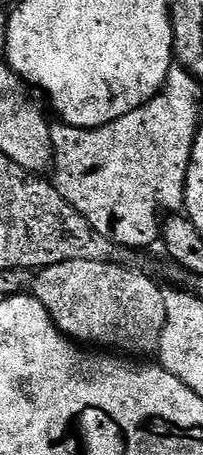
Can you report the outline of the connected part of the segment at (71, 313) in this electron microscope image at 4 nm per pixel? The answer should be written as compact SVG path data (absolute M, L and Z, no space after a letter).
M64 261L60 265L41 268L35 274L32 294L44 309L48 309L51 321L79 345L93 345L130 357L150 357L157 352L166 324L166 297L163 288L158 288L134 267L100 261Z

